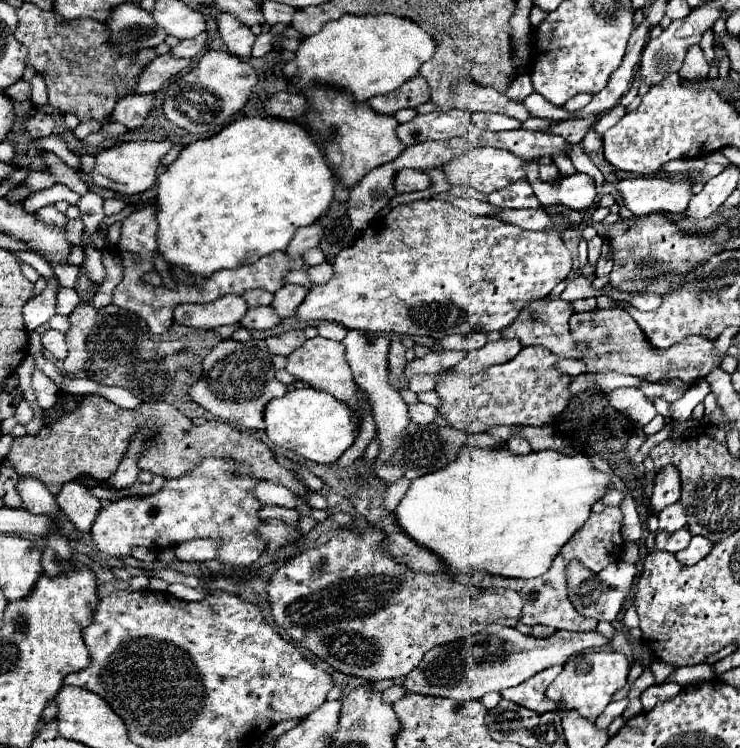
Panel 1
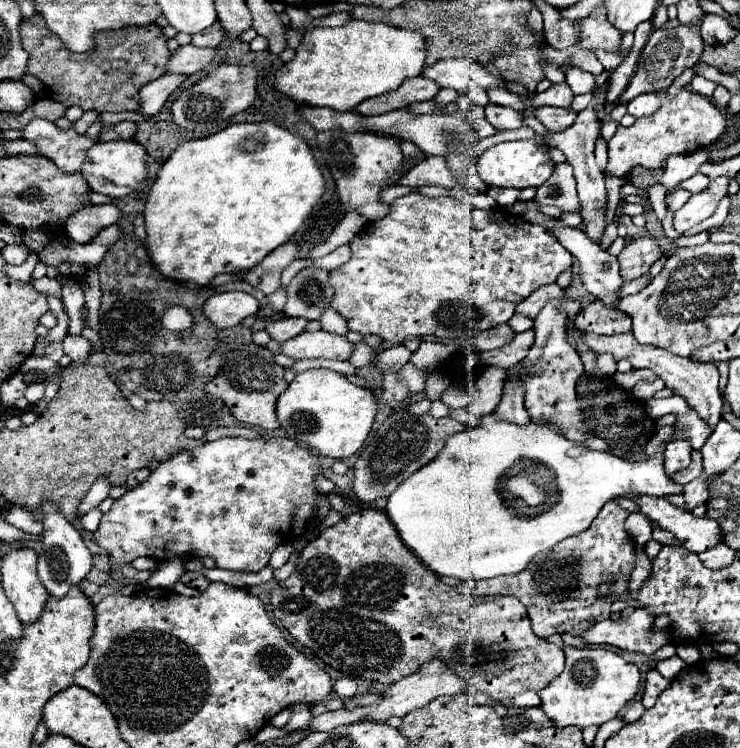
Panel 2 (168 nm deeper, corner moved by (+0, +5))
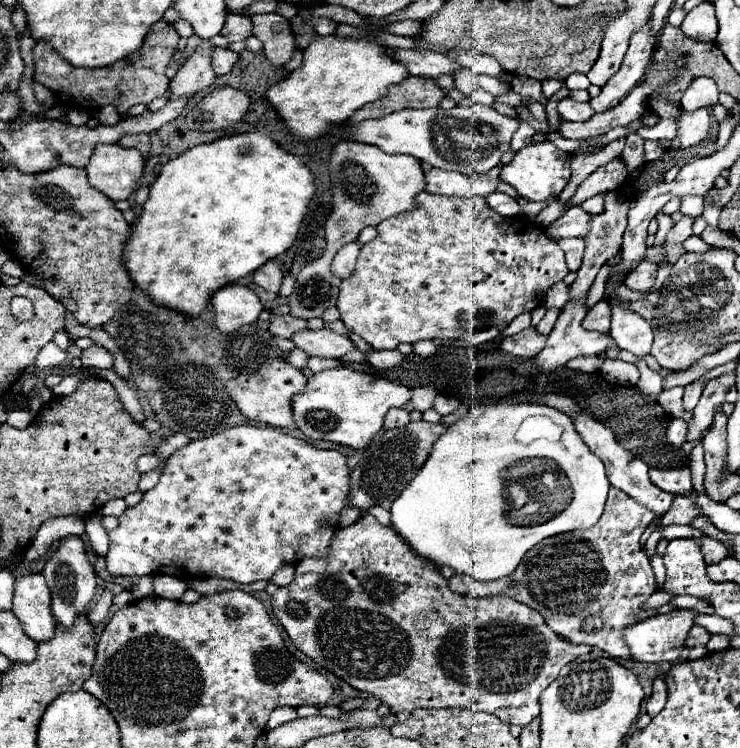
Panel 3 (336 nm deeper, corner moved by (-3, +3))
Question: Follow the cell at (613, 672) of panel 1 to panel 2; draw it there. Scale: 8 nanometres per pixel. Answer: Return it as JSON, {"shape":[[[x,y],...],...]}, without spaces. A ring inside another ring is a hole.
{"shape":[[[560,640],[560,646],[566,652],[566,668],[556,680],[552,680],[544,690],[540,690],[540,700],[542,700],[540,708],[554,722],[556,728],[576,726],[576,728],[584,730],[586,726],[592,726],[592,724],[602,726],[604,722],[616,718],[618,712],[630,700],[634,700],[634,696],[640,690],[640,672],[638,672],[638,668],[634,664],[628,664],[620,654],[616,654],[612,650],[606,650],[606,648],[584,648],[584,650],[578,650],[578,648],[564,646],[562,640]]]}

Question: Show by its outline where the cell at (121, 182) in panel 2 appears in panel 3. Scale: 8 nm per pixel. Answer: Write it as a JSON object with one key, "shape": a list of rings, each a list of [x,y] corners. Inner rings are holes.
{"shape":[[[99,144],[89,158],[89,182],[113,202],[127,200],[143,176],[143,156],[135,148]]]}

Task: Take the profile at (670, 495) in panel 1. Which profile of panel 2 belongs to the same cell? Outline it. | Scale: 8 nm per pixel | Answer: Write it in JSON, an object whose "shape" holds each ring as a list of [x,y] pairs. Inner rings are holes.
{"shape":[[[678,434],[674,440],[668,442],[664,450],[664,470],[668,476],[672,476],[676,470],[682,470],[690,464],[692,458],[692,444],[684,434]]]}

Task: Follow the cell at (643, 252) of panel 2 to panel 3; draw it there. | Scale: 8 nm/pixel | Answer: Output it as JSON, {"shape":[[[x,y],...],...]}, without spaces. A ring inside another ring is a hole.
{"shape":[[[643,260],[643,262],[639,262],[637,268],[627,272],[623,282],[629,288],[633,288],[633,290],[645,292],[645,290],[649,290],[655,284],[655,272],[657,272],[657,264],[649,262],[649,260]]]}

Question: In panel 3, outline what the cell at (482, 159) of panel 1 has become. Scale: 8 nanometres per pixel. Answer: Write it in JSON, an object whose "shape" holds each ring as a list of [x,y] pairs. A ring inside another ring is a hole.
{"shape":[[[543,140],[537,144],[527,144],[525,148],[521,148],[515,154],[515,158],[509,164],[501,166],[499,178],[503,182],[507,182],[509,186],[513,186],[517,190],[517,194],[527,200],[547,200],[549,196],[559,194],[571,178],[569,154],[557,150],[555,144],[549,140]]]}

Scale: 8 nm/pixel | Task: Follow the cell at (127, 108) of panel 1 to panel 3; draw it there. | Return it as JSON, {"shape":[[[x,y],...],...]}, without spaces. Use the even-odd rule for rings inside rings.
{"shape":[[[203,40],[193,56],[183,64],[183,68],[169,82],[169,100],[179,96],[189,96],[193,92],[205,92],[215,82],[215,72],[211,68],[211,50],[209,40]]]}

